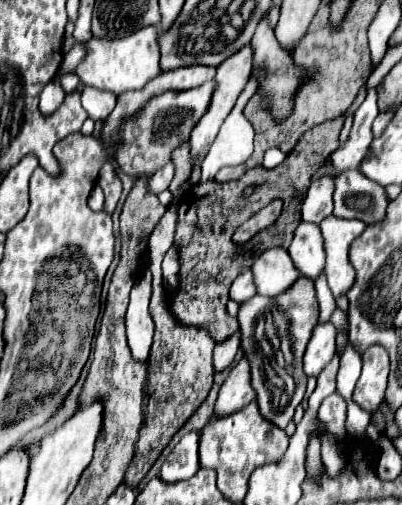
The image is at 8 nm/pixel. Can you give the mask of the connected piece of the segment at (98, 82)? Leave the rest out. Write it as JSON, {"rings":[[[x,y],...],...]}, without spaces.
{"rings":[[[142,27],[136,33],[120,39],[106,39],[92,37],[88,41],[88,55],[78,65],[76,75],[84,85],[112,91],[122,95],[126,91],[142,89],[154,75],[158,75],[158,27]]]}

